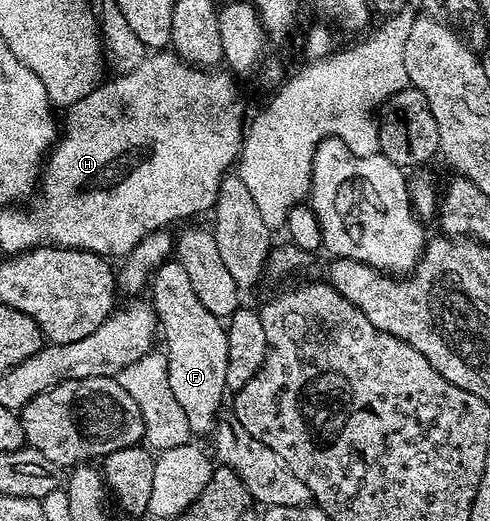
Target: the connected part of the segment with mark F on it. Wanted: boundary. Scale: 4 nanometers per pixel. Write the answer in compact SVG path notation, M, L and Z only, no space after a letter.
M172 258L161 268L156 269L150 280L150 303L158 319L158 328L162 333L163 351L167 355L170 387L174 392L178 405L185 411L186 419L193 433L211 433L218 421L220 403L228 392L226 386L226 358L228 357L228 330L225 321L219 316L210 314L206 306L202 306L198 294L194 294L194 286L190 282L190 274L180 264L179 260Z

